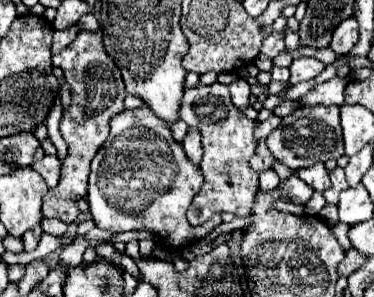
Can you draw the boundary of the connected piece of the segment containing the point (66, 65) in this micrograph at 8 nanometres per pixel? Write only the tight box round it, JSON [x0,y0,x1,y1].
[43,32,125,224]

